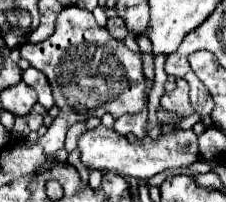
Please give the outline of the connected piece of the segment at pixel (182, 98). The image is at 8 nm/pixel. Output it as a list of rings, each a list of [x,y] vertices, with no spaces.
[[[176,79],[176,89],[170,91],[170,93],[164,93],[162,99],[160,99],[160,105],[172,113],[178,113],[178,115],[192,115],[194,109],[190,109],[188,105],[188,83],[184,79]]]

